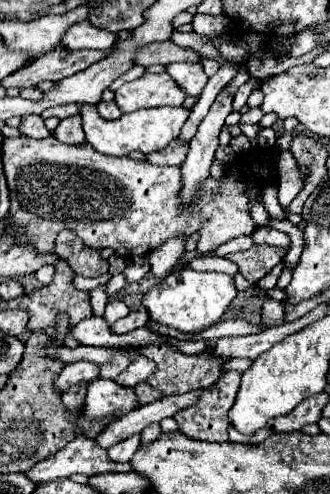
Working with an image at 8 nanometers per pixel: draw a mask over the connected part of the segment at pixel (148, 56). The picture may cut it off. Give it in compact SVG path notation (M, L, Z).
M161 41L161 43L149 43L149 45L141 47L135 55L135 65L149 67L149 65L155 65L155 63L169 65L169 63L177 63L177 61L195 63L195 61L201 61L201 59L203 59L201 55L197 55L189 49L181 49L171 41Z

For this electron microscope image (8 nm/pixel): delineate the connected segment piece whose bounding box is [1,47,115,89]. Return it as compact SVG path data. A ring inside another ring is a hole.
M57 47L57 49L49 51L47 55L35 59L27 67L5 77L1 81L1 85L23 89L23 87L37 85L39 81L59 81L63 77L75 75L75 73L87 69L89 65L105 59L105 55L109 55L113 51L115 51L115 47L111 47L111 51L69 51L69 49Z

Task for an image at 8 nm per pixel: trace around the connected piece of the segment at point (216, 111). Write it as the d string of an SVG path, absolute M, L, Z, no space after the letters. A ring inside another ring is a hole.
M221 89L217 99L211 105L207 117L201 121L197 135L191 139L187 159L181 165L181 171L183 171L181 195L183 195L185 203L193 195L197 195L201 183L209 177L209 167L211 167L213 155L219 147L219 133L231 111L233 111L233 95L227 93L225 89Z

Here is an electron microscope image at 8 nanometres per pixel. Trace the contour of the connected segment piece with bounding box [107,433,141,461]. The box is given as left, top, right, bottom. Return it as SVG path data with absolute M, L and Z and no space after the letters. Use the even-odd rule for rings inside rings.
M135 433L135 435L131 435L129 439L113 445L107 453L109 453L109 457L113 457L115 461L129 461L131 455L133 455L133 451L139 449L139 445L141 445L141 435Z

